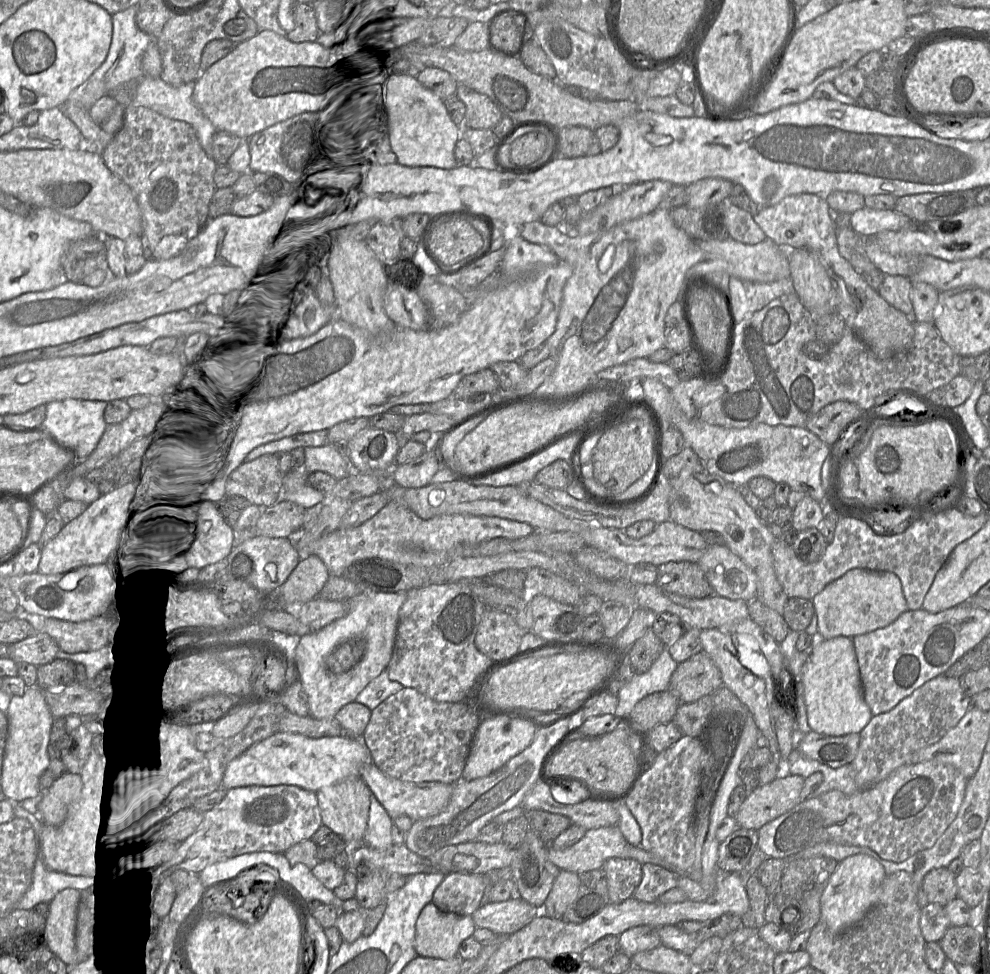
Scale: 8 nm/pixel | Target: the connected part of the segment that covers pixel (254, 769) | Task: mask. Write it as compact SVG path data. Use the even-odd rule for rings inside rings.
M278 731L230 761L223 772L221 788L228 791L251 786L294 785L316 793L344 778L359 776L361 767L370 763L373 763L370 751L361 737L310 738Z

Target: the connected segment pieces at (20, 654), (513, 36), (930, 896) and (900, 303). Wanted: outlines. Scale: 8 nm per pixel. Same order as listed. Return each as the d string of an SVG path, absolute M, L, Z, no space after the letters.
M37 630L35 634L9 645L8 657L17 664L26 662L38 667L56 659L59 649L53 638Z
M506 11L489 23L490 49L515 52L521 45L523 33L513 23L511 11Z
M947 867L929 871L922 887L929 903L945 906L957 897L956 875Z
M885 275L877 292L891 306L913 318L914 309L910 297L911 287L911 279L906 276Z

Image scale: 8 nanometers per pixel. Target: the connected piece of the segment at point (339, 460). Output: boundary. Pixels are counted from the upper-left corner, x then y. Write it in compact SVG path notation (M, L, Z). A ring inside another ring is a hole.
M334 444L321 447L305 447L305 471L307 474L316 471L326 472L337 481L356 472L351 468L348 459L343 458Z

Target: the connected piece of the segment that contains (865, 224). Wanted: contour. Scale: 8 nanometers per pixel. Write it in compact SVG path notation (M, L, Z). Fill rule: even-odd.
M865 206L852 214L851 227L863 237L873 237L879 232L900 230L912 222L894 210L876 210Z

